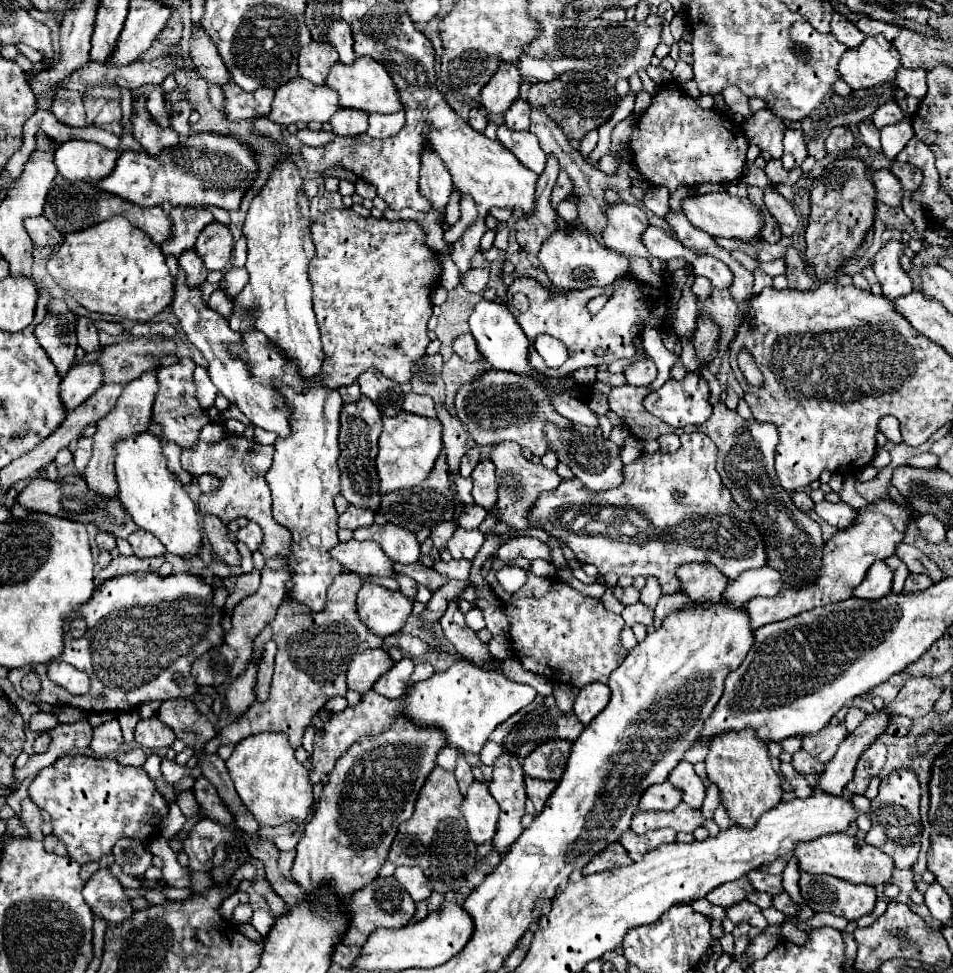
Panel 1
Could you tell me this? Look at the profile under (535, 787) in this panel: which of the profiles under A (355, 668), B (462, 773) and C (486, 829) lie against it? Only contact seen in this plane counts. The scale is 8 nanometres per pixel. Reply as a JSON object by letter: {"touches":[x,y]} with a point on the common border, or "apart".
{"A":"apart","B":"apart","C":"apart"}

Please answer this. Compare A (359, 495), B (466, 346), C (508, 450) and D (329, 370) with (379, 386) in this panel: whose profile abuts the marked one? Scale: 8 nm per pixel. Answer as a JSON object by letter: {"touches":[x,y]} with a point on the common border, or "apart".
{"A":{"touches":[373,402]},"B":"apart","C":"apart","D":{"touches":[381,372]}}

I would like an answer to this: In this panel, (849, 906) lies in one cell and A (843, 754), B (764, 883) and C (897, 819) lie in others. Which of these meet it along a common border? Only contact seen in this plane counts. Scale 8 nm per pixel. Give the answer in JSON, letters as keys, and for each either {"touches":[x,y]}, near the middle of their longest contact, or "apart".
{"A":"apart","B":"apart","C":"apart"}

